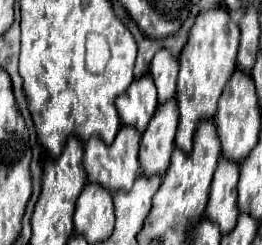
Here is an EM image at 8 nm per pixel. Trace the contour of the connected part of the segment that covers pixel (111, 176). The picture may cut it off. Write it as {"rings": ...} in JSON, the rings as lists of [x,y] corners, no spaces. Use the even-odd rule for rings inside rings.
{"rings":[[[122,126],[118,130],[118,136],[116,136],[114,144],[110,144],[110,146],[100,144],[100,138],[92,136],[84,144],[84,168],[86,168],[86,174],[88,174],[88,182],[100,184],[112,194],[118,192],[118,190],[130,190],[134,180],[140,174],[138,146],[140,146],[140,132],[134,130],[132,126]]]}

